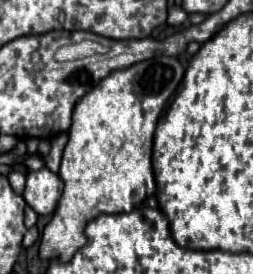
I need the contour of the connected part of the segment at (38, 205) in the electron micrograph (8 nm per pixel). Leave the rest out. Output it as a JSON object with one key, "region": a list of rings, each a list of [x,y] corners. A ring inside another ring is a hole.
{"region":[[[49,169],[31,171],[27,175],[27,187],[23,191],[23,199],[37,215],[51,215],[63,191],[61,179]]]}

